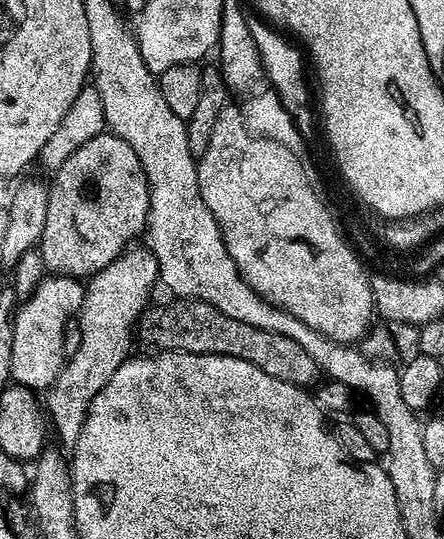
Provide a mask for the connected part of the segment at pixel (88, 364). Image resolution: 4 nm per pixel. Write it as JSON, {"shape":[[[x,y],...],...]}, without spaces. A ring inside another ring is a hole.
{"shape":[[[130,247],[122,252],[115,262],[103,266],[85,284],[85,297],[81,303],[79,323],[82,330],[82,342],[79,350],[66,359],[61,372],[44,397],[47,420],[57,431],[57,436],[69,450],[77,447],[77,439],[83,430],[87,410],[95,402],[95,394],[111,382],[111,374],[119,370],[124,360],[131,355],[129,347],[135,344],[135,329],[142,312],[150,307],[149,295],[153,292],[153,283],[158,283],[157,260],[148,247]]]}

